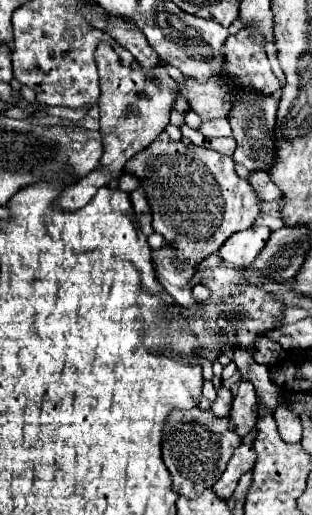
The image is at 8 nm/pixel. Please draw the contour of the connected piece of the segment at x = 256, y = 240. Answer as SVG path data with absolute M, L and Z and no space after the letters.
M251 225L249 229L229 237L229 241L225 241L225 245L219 249L219 253L221 253L223 261L227 261L229 265L233 265L237 269L247 269L249 265L253 265L253 261L265 247L269 233L271 233L269 227Z

